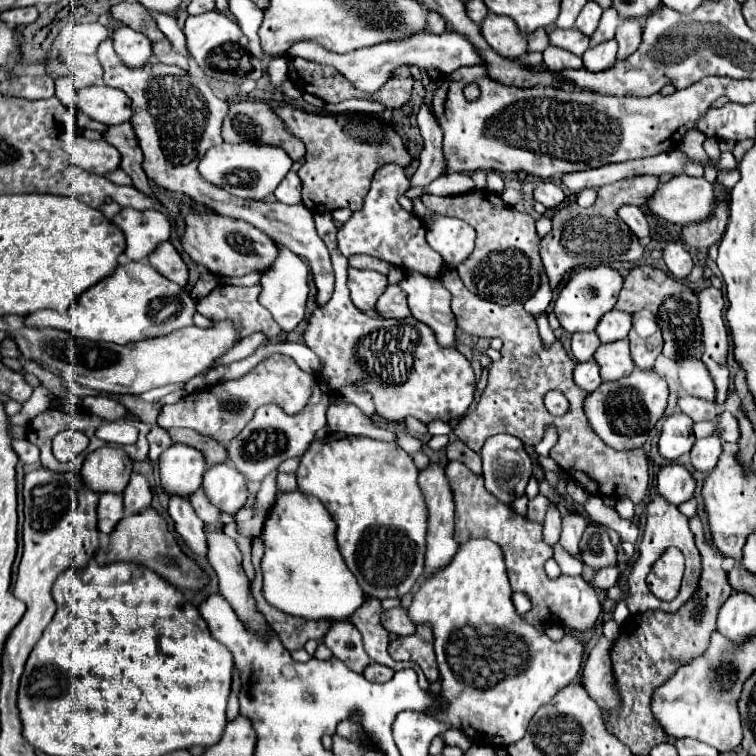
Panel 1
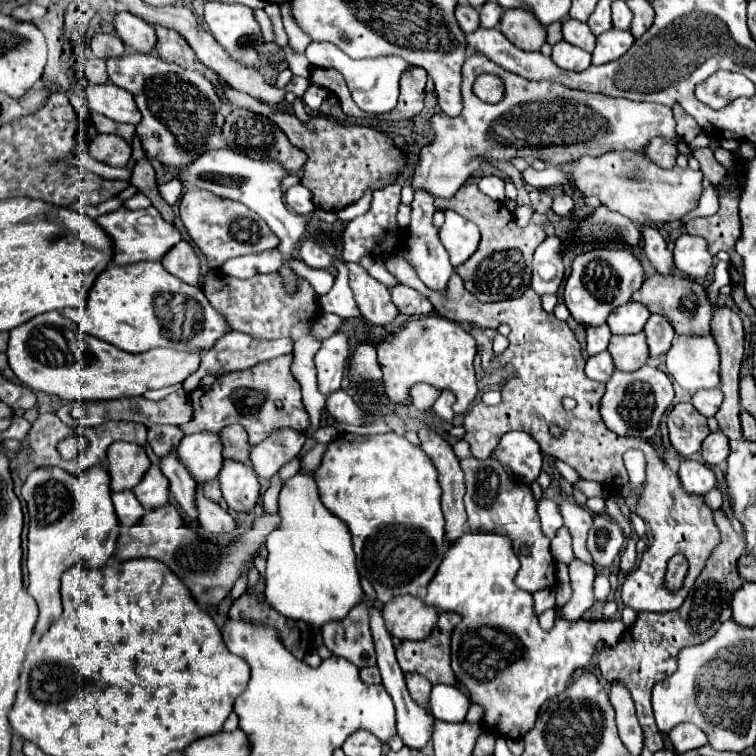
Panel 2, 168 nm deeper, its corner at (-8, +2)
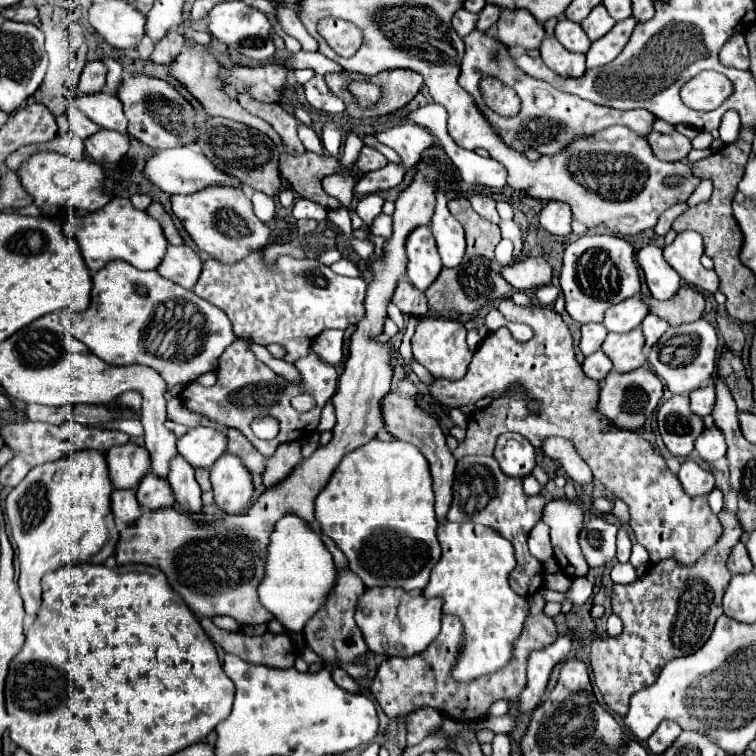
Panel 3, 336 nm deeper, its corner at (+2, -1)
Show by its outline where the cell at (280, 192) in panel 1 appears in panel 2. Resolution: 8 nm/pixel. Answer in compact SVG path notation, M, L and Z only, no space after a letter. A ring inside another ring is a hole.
M303 184L291 186L287 190L287 194L285 194L285 202L297 214L307 214L307 212L313 212L315 210L315 204L311 200L311 192Z

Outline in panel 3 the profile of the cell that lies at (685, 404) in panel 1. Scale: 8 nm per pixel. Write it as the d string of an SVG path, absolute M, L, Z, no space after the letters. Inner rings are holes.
M709 383L697 391L693 391L689 395L689 401L691 401L691 411L699 417L705 417L711 413L713 409L713 403L715 403L715 387Z

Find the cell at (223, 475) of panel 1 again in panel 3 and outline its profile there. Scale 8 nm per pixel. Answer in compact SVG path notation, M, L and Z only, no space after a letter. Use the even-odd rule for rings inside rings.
M223 453L211 467L213 495L219 509L225 513L241 513L253 495L251 473L241 459L231 453Z

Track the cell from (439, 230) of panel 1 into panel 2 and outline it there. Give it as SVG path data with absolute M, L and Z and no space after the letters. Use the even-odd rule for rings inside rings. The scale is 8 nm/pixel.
M453 210L445 212L445 224L441 226L439 236L451 256L453 266L459 266L469 260L479 246L479 228Z

